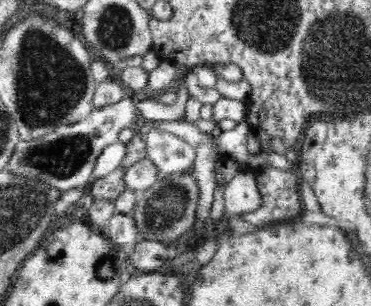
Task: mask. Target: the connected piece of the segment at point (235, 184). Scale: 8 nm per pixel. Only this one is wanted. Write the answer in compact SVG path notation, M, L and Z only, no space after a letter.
M244 170L223 184L224 208L228 215L253 212L261 204L261 194L257 189L253 171Z

